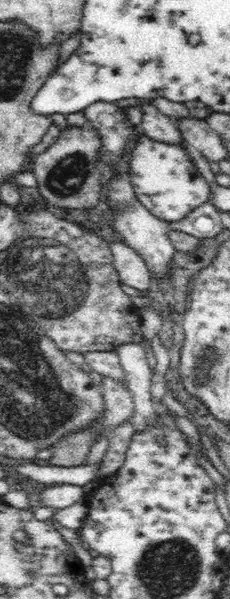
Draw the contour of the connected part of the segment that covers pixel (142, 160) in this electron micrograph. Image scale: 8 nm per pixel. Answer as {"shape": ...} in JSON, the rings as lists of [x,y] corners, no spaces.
{"shape":[[[134,128],[134,134],[135,134],[135,135],[138,135],[138,142],[136,142],[136,146],[134,146],[134,148],[132,148],[132,154],[130,154],[130,168],[129,168],[129,169],[128,169],[128,170],[126,170],[126,171],[127,171],[127,172],[128,172],[128,175],[129,175],[129,182],[130,182],[130,184],[131,184],[131,186],[132,186],[132,188],[133,188],[133,189],[134,189],[134,192],[135,192],[135,196],[136,196],[136,197],[137,197],[137,200],[138,200],[138,201],[139,201],[139,203],[141,203],[141,204],[142,204],[142,205],[143,205],[143,206],[144,206],[144,207],[145,207],[145,208],[146,208],[146,209],[147,209],[147,210],[148,210],[148,211],[149,211],[149,212],[150,212],[150,213],[151,213],[151,214],[152,214],[152,215],[153,215],[153,216],[156,216],[156,217],[158,217],[158,218],[160,218],[160,219],[162,219],[162,220],[164,220],[164,221],[168,221],[168,222],[174,222],[174,221],[177,221],[177,220],[180,220],[180,219],[181,219],[181,218],[184,218],[184,217],[186,217],[186,216],[188,216],[188,214],[190,214],[190,212],[192,212],[192,210],[194,210],[194,208],[198,208],[198,206],[202,206],[202,204],[206,204],[206,203],[208,203],[208,201],[209,201],[209,198],[210,198],[210,197],[211,197],[211,196],[212,196],[212,194],[211,194],[211,192],[210,192],[210,187],[208,187],[208,184],[207,184],[207,183],[206,183],[206,180],[205,180],[205,179],[204,179],[204,178],[203,178],[203,177],[202,177],[202,174],[201,174],[201,173],[200,173],[200,172],[199,172],[199,169],[198,169],[198,168],[197,168],[197,166],[196,166],[196,165],[195,165],[195,164],[194,164],[194,162],[193,162],[193,156],[192,156],[192,154],[193,154],[193,152],[189,152],[189,150],[190,150],[190,148],[187,148],[187,146],[184,146],[184,147],[180,147],[180,145],[172,145],[172,144],[165,144],[165,143],[162,143],[162,142],[159,142],[159,141],[154,141],[154,140],[152,140],[152,139],[150,139],[150,138],[149,138],[149,137],[146,137],[146,134],[145,134],[145,133],[144,133],[144,132],[143,132],[143,134],[136,134],[136,133],[137,133],[137,131],[136,131],[136,128]]]}

